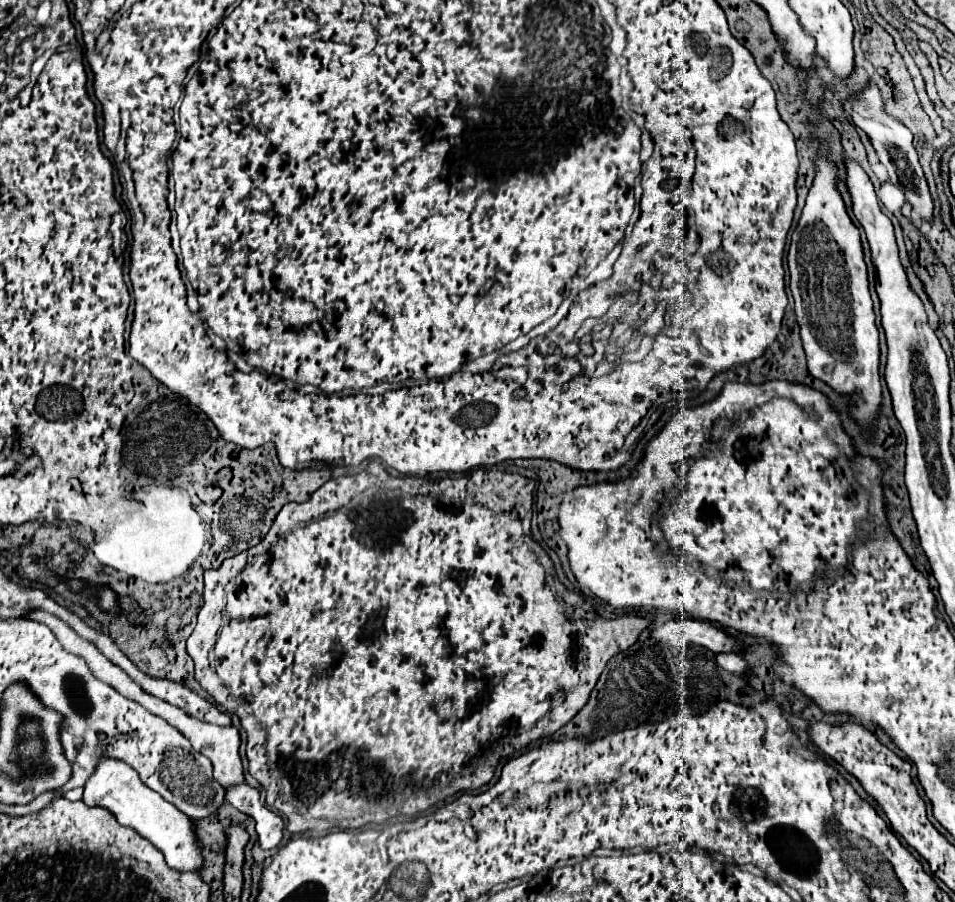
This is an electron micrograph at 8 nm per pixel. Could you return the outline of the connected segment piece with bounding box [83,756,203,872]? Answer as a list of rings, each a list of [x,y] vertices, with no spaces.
[[[99,756],[95,772],[89,776],[83,788],[83,802],[87,806],[101,806],[115,814],[119,824],[135,828],[143,838],[147,838],[157,850],[163,852],[167,864],[175,870],[193,870],[199,872],[199,866],[203,866],[203,858],[199,852],[197,836],[191,830],[191,818],[185,816],[181,810],[177,810],[173,804],[163,800],[157,792],[147,788],[137,772],[127,766],[121,760]]]

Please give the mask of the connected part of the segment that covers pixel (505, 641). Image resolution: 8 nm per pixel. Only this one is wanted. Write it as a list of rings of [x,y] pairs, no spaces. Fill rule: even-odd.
[[[371,460],[369,466],[355,476],[331,478],[311,500],[283,506],[271,530],[257,546],[227,558],[219,570],[205,572],[205,604],[187,640],[187,652],[195,662],[195,680],[225,712],[231,714],[233,710],[239,716],[247,732],[249,774],[265,788],[269,806],[287,818],[285,828],[291,834],[357,830],[365,824],[383,824],[397,814],[411,816],[461,790],[489,784],[501,758],[529,746],[533,740],[553,736],[567,724],[589,700],[609,658],[633,646],[639,634],[653,624],[651,618],[635,614],[613,620],[597,616],[581,598],[571,602],[571,596],[563,596],[559,580],[547,580],[547,568],[539,564],[537,556],[539,544],[531,534],[535,486],[533,480],[519,474],[483,468],[461,478],[395,478],[387,474],[381,462]],[[365,738],[367,744],[375,738],[375,754],[369,752],[369,746],[361,746]]]

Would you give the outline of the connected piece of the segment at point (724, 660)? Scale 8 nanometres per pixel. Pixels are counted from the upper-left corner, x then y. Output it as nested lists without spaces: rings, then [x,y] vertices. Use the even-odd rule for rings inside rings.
[[[717,654],[717,660],[723,668],[727,668],[731,672],[737,672],[737,674],[745,674],[747,668],[749,668],[745,658],[741,658],[739,654]]]

